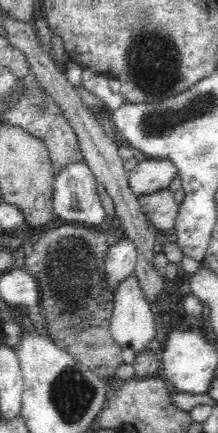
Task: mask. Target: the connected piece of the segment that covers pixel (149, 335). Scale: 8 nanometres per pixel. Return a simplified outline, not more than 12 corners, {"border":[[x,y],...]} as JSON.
{"border":[[135,274],[117,286],[110,332],[137,353],[155,316]]}

